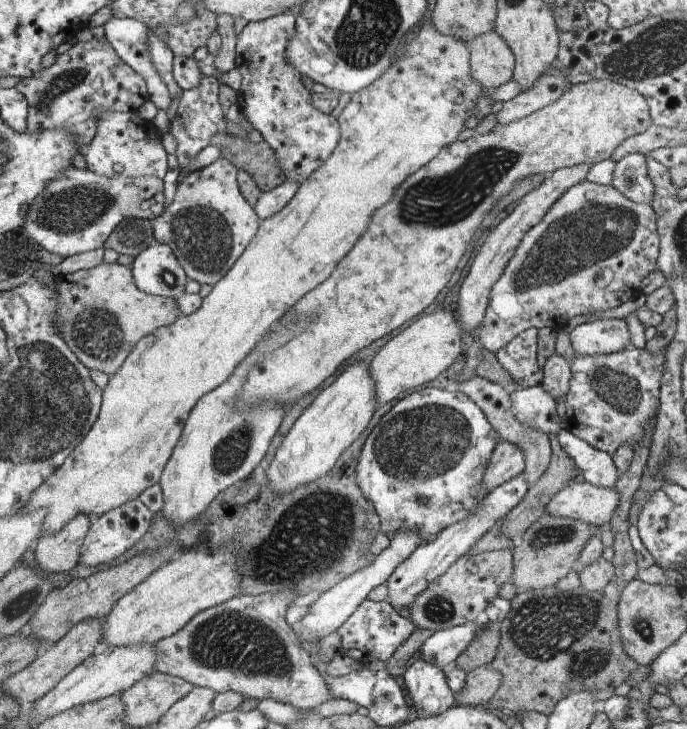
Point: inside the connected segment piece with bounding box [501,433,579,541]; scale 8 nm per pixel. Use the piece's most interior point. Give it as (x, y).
(560, 473)

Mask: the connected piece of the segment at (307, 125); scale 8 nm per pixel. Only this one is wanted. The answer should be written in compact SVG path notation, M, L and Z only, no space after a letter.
M292 13L248 21L237 34L235 67L243 71L238 94L244 118L276 153L286 180L301 184L334 152L341 128L338 119L314 106L312 90L302 82L300 71L287 61L287 50L296 34L296 16Z

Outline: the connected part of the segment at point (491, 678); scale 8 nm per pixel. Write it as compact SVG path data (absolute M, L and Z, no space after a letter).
M476 667L467 674L466 684L457 692L456 703L486 706L502 682L504 677L493 667Z

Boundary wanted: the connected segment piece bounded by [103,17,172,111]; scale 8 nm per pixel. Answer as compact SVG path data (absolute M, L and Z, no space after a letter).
M112 17L103 27L105 38L117 55L145 79L149 99L158 109L167 111L172 97L147 52L147 25L136 19Z

